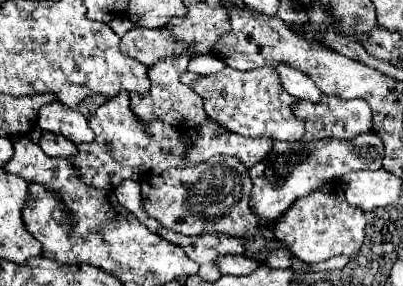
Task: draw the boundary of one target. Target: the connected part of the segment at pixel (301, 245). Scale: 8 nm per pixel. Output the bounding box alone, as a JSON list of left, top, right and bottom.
[273,184,365,264]

